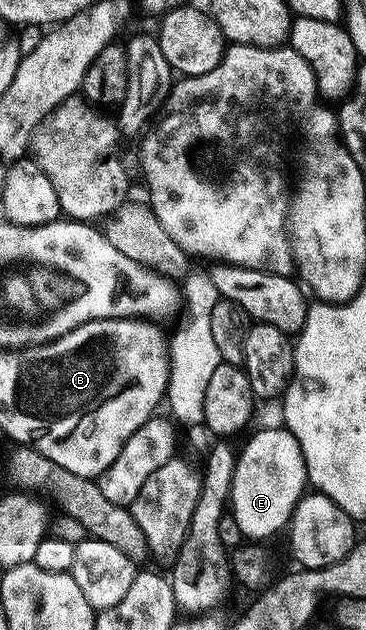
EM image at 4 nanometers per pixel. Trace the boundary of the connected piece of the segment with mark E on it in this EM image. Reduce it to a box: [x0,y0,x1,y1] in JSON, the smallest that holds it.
[229,425,307,541]

